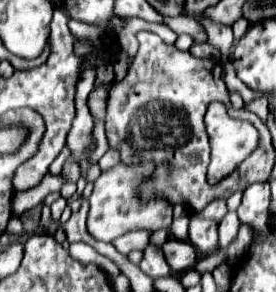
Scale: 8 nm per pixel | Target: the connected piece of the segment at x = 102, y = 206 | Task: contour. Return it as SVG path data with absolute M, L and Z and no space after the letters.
M118 164L100 174L94 182L94 192L90 196L90 212L88 212L88 232L102 242L112 242L114 238L130 232L130 230L160 230L172 226L172 206L160 198L152 198L150 202L138 202L136 186L146 180L154 170L152 164L138 164L126 168L126 164Z

